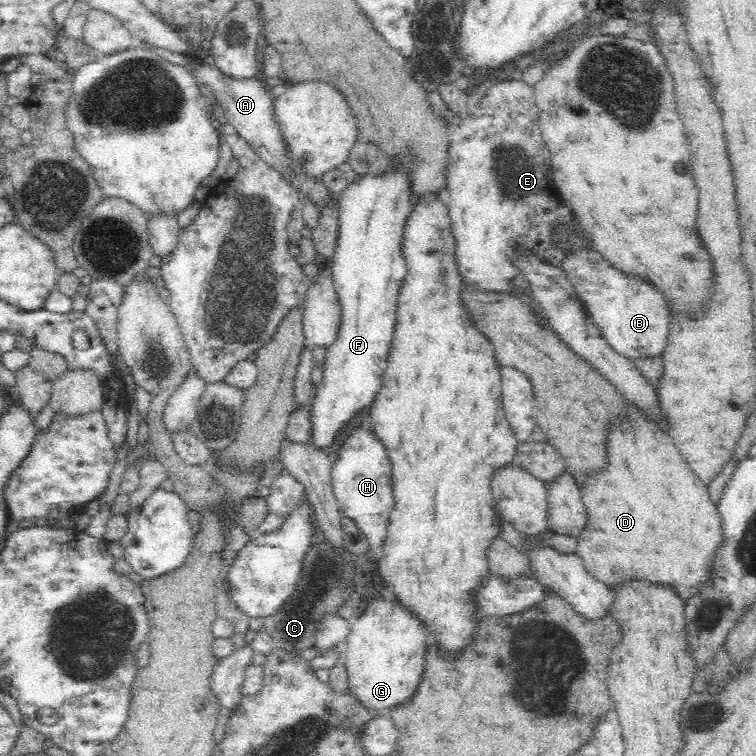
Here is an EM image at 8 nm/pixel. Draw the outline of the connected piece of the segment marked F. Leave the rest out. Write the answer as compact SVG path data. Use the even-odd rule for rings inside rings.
M391 170L391 174L384 179L374 179L374 177L362 177L358 182L350 184L342 194L340 200L340 228L339 236L337 240L336 249L332 256L332 262L330 262L330 269L328 270L333 278L333 283L336 289L336 294L338 295L341 307L342 307L342 324L337 336L337 339L329 344L328 352L326 356L326 364L324 365L323 377L320 379L319 383L315 383L315 396L312 400L312 405L309 407L308 411L308 422L310 427L310 436L307 442L307 446L313 448L318 452L327 451L340 440L340 436L344 434L344 430L350 426L350 422L364 410L364 408L371 407L371 404L375 402L377 394L382 390L382 383L384 372L388 368L388 358L389 352L392 348L392 340L394 340L396 332L396 316L397 316L397 302L398 296L400 294L400 288L402 288L402 281L405 275L406 264L403 256L403 230L405 228L406 214L409 209L408 198L410 198L410 193L408 193L408 181L402 173L396 173L395 170Z

